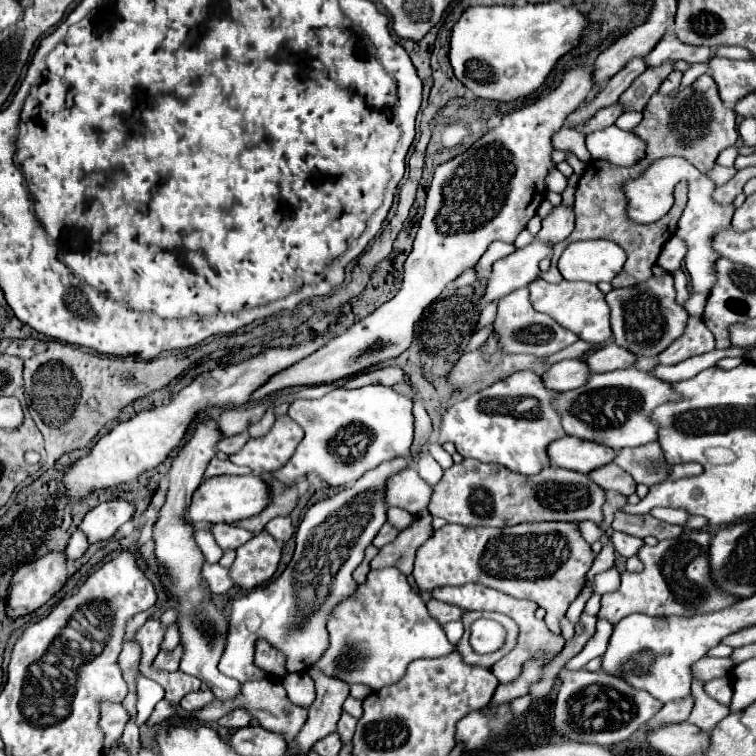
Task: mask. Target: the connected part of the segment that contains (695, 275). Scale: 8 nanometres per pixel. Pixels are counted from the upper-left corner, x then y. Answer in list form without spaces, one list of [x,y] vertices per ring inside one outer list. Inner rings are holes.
[[[694,168],[694,172],[690,174],[690,180],[688,180],[688,206],[678,222],[678,230],[676,230],[676,236],[682,238],[686,242],[686,248],[688,248],[688,254],[684,258],[686,262],[686,270],[690,272],[690,282],[692,282],[692,290],[694,292],[710,292],[712,284],[714,284],[714,262],[718,260],[718,254],[712,250],[710,242],[714,238],[714,234],[722,228],[726,228],[734,216],[734,204],[718,204],[714,198],[712,198],[712,192],[716,188],[716,184],[704,176],[702,172],[698,172]]]

